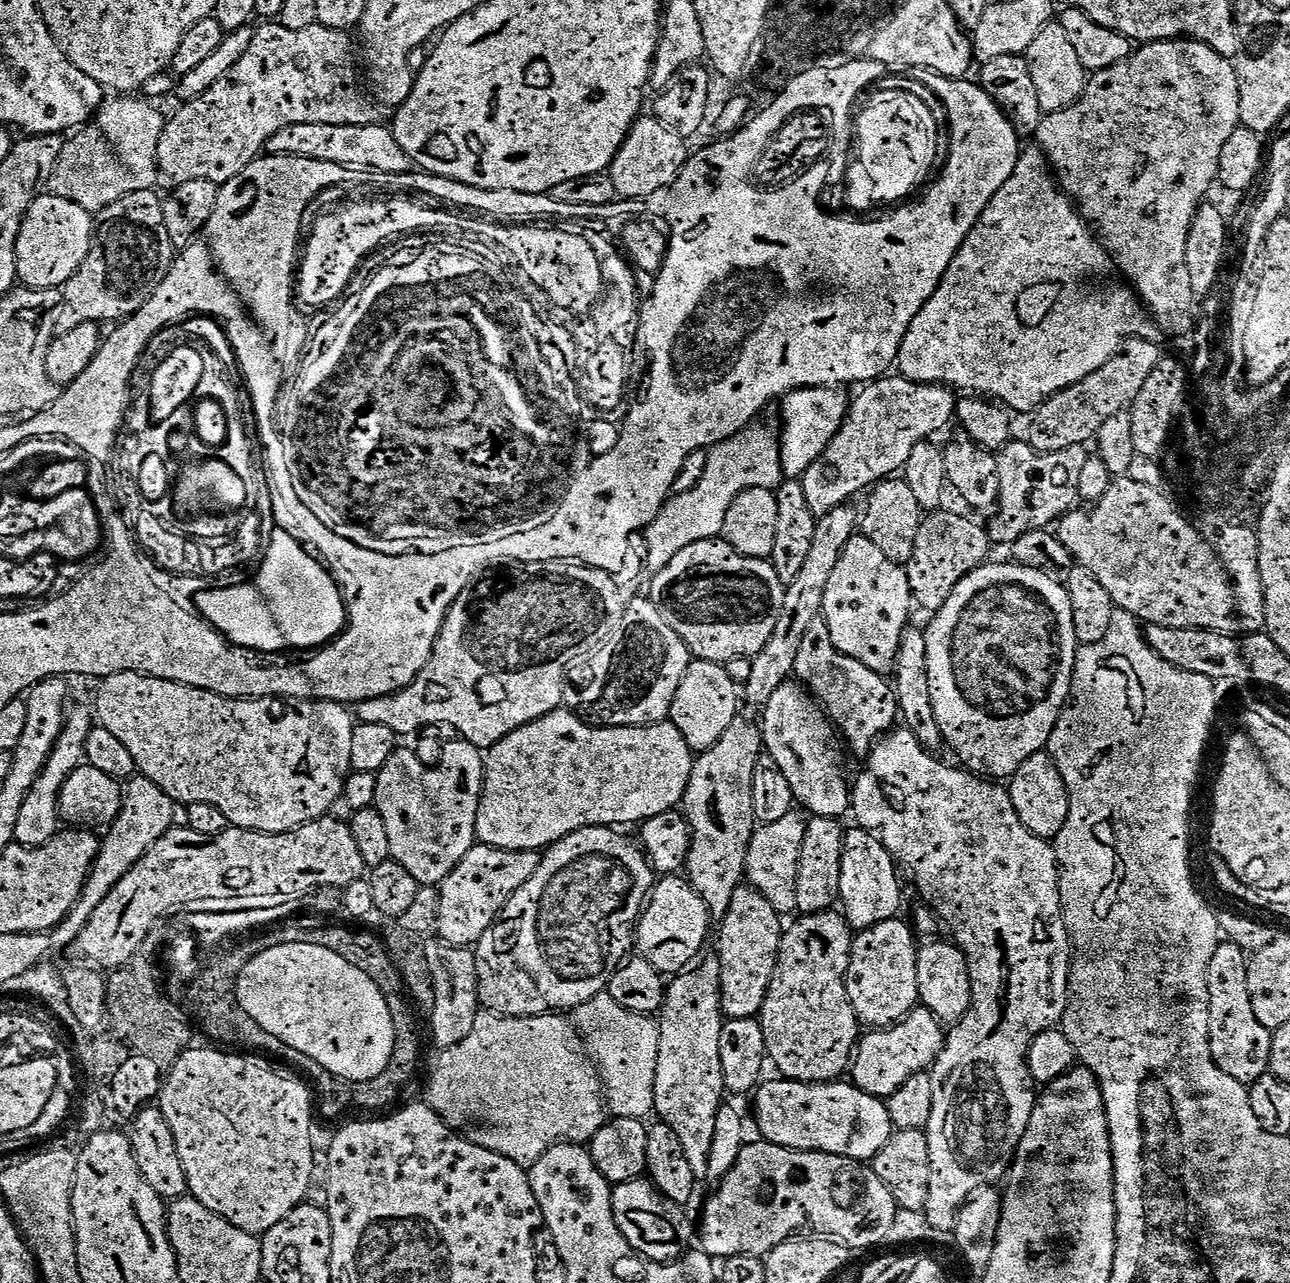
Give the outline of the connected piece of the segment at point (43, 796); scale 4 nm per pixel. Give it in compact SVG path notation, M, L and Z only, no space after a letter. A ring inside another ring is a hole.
M74 708L67 713L58 742L54 745L52 753L49 754L44 769L38 774L34 784L30 786L30 792L26 794L26 800L22 802L22 810L18 813L18 826L14 826L15 843L23 844L26 848L37 848L56 836L62 824L58 808L60 791L68 776L84 760L88 729L93 727L94 720L89 709L87 712L84 708Z

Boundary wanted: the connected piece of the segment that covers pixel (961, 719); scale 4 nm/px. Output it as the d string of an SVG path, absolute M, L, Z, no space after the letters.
M985 562L981 564L979 567L973 569L972 572L967 572L967 574L958 581L958 583L954 586L952 593L949 594L949 597L946 598L944 604L935 612L935 614L931 617L932 620L929 624L926 624L926 631L924 637L926 638L926 666L928 667L928 685L930 686L930 702L933 704L934 710L934 718L937 720L937 724L940 727L940 732L943 736L943 743L945 745L953 748L954 751L957 752L958 755L961 756L962 759L965 760L963 763L965 765L968 764L981 764L982 767L985 768L988 773L993 777L996 776L1004 776L1004 778L1011 777L1013 772L1018 770L1018 766L1022 766L1022 762L1026 762L1026 758L1030 758L1034 754L1038 754L1039 752L1045 751L1048 747L1048 739L1050 738L1050 734L1054 730L1054 726L1058 722L1058 718L1060 717L1060 713L1064 711L1066 705L1069 703L1071 694L1072 694L1072 675L1074 674L1074 670L1076 669L1076 653L1078 651L1078 641L1075 636L1074 630L1074 617L1071 614L1071 604L1070 598L1068 597L1067 590L1065 585L1055 580L1054 577L1051 576L1048 572L1043 572L1045 570L1043 567L1035 566L1032 567L1026 563L1017 563L1017 562L1009 562L1010 564L992 564L993 562Z

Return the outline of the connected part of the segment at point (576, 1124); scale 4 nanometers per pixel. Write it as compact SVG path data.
M606 994L595 996L586 1004L581 1004L575 1009L574 1016L584 1031L584 1040L576 1029L572 1020L567 1020L564 1014L541 1014L538 1016L500 1016L487 1010L481 1011L474 1022L474 1030L460 1044L447 1049L444 1056L436 1064L432 1072L432 1081L428 1084L428 1096L430 1106L440 1117L446 1121L448 1127L459 1130L467 1136L473 1144L494 1150L506 1158L510 1158L519 1168L528 1170L536 1163L546 1150L557 1142L588 1142L592 1135L603 1124L617 1116L635 1116L648 1118L653 1115L656 1106L656 1071L658 1070L658 1046L660 1045L660 1029L655 1019L639 1016L633 1012L627 1012L618 1002L614 1002Z

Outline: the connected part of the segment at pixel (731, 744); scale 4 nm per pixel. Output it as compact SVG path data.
M737 718L722 734L722 738L712 748L706 749L695 757L688 789L682 801L682 811L692 826L692 845L686 865L686 876L693 890L704 899L713 921L724 919L726 910L730 910L730 898L734 898L737 888L741 887L748 866L748 847L752 834L758 827L754 814L754 766L762 755L761 729L744 718Z

